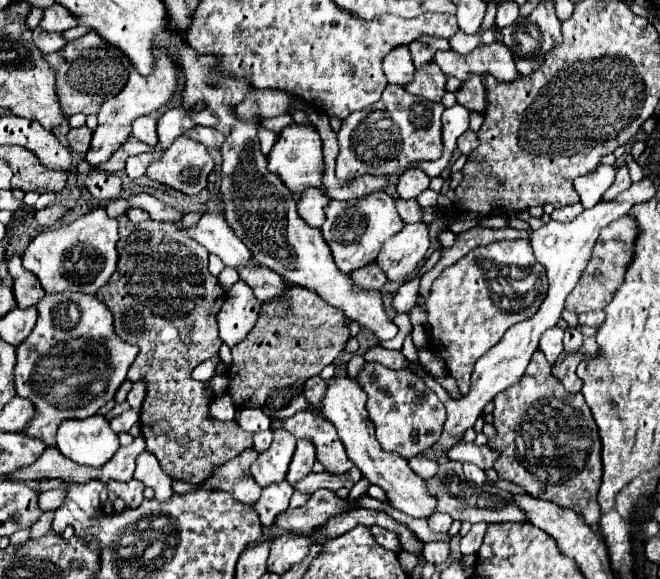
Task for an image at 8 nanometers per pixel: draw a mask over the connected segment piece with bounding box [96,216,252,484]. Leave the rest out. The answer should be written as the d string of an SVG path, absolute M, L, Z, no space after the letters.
M120 216L118 230L118 270L114 272L110 282L98 290L96 296L114 314L116 334L124 342L136 344L140 348L136 362L128 370L128 380L146 382L146 398L140 410L146 450L158 458L160 466L172 478L202 484L202 480L212 476L216 466L222 466L224 462L252 448L252 434L244 432L236 420L216 422L208 418L208 402L214 398L214 394L206 390L204 382L196 382L192 378L192 370L200 362L216 356L222 346L216 326L216 314L224 304L226 292L220 288L218 278L208 272L208 250L204 250L198 242L192 242L192 238L188 238L186 234L180 234L174 224L154 220L132 224L126 216Z

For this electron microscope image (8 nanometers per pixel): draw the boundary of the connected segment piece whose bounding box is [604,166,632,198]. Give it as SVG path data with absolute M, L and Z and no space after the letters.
M620 166L616 168L616 180L612 184L612 188L604 194L604 198L616 198L620 192L624 192L628 186L632 184L630 180L630 174L628 174L628 168L626 166Z

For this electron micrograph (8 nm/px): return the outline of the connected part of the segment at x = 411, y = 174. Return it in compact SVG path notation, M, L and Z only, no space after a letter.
M410 168L400 176L396 190L402 200L416 200L428 188L428 184L430 178L420 168Z

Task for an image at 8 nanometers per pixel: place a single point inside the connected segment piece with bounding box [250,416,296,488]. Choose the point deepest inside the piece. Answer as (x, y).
(271, 467)

